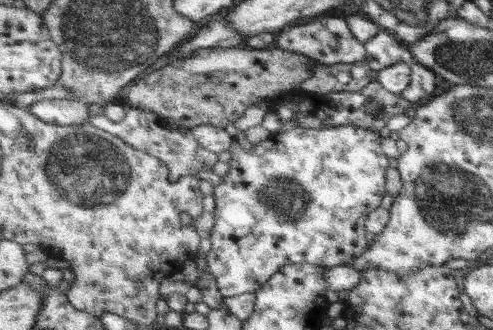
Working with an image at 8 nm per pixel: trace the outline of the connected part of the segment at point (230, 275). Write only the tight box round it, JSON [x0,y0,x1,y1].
[205,124,390,298]

